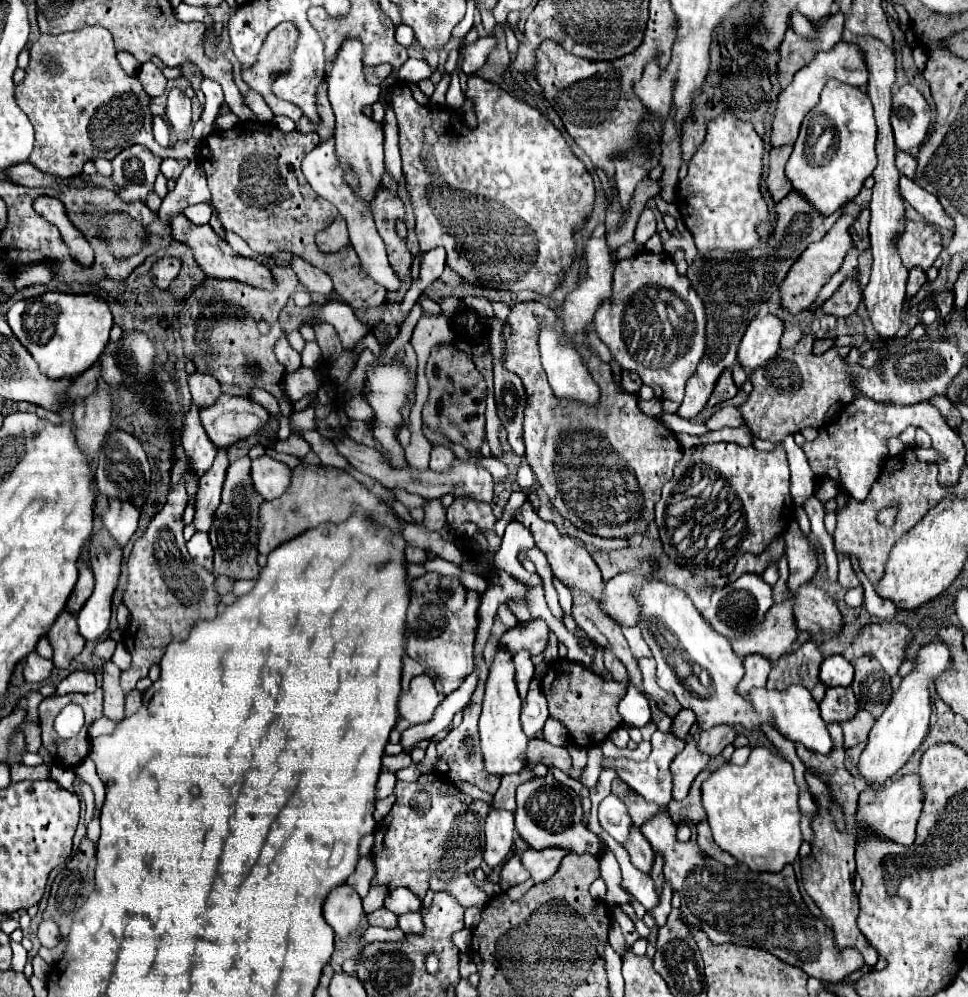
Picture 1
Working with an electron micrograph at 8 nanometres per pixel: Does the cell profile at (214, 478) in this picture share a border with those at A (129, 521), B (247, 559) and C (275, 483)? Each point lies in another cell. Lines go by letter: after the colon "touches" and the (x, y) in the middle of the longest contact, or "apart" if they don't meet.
A: apart
B: touches (220, 498)
C: apart

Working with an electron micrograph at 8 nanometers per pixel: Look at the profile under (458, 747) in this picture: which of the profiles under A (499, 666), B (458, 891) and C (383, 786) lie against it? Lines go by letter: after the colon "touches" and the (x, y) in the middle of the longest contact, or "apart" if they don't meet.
A: touches (478, 732)
B: apart
C: apart

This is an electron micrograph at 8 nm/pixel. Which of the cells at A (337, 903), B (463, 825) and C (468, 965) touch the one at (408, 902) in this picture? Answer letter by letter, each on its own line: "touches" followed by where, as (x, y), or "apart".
A: apart
B: touches (408, 889)
C: apart

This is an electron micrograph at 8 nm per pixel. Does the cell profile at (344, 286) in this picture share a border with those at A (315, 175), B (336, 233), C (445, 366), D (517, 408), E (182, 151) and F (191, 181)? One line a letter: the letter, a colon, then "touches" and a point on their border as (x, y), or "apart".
A: touches (310, 184)
B: touches (325, 229)
C: apart
D: apart
E: touches (198, 149)
F: touches (206, 179)

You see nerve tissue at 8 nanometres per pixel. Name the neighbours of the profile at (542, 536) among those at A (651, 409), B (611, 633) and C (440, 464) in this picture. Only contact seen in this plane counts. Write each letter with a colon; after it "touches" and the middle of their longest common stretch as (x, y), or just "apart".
A: apart
B: touches (586, 593)
C: apart

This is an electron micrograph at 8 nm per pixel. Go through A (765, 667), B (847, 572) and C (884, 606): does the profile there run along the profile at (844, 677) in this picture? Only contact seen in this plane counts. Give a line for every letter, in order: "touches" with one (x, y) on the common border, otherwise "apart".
A: apart
B: apart
C: apart

